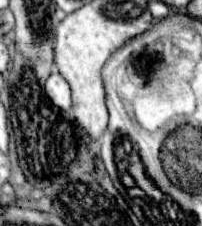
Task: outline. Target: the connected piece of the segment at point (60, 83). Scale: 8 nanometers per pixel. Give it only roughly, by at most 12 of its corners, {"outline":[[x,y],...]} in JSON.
{"outline":[[53,71],[45,93],[63,111],[71,109],[69,83]]}

